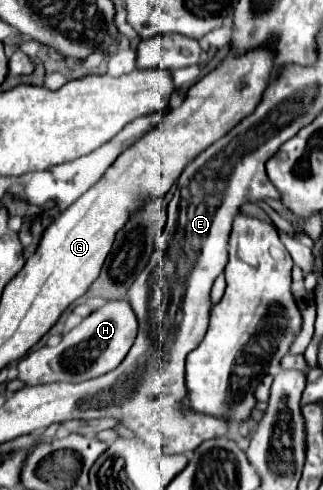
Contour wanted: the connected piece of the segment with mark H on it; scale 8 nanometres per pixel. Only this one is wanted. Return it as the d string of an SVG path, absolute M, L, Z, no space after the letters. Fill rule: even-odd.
M127 299L105 301L99 309L95 309L89 317L85 317L75 329L61 337L61 343L55 347L41 347L25 355L17 369L17 379L25 385L45 385L45 383L81 383L85 379L93 379L113 371L129 353L135 337L137 337L137 315L133 313Z

